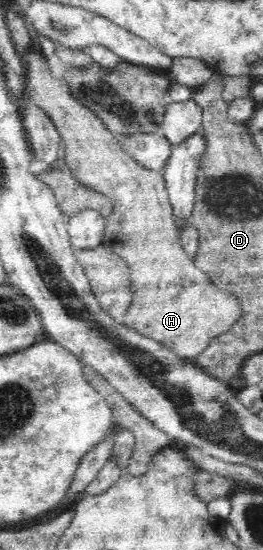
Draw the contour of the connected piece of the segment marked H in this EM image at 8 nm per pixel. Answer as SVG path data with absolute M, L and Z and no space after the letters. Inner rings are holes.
M31 48L21 51L26 66L27 99L40 107L56 125L62 137L62 156L67 170L79 183L97 193L103 193L113 201L113 213L107 217L103 245L109 245L129 265L133 301L125 315L125 325L170 349L179 359L193 361L201 355L211 341L219 334L225 333L243 315L237 299L231 293L225 293L213 287L203 271L199 271L180 242L180 231L175 224L173 208L168 198L164 175L159 171L145 169L137 163L118 142L116 135L87 106L71 94L63 78L55 79L48 58L43 53L35 53Z

